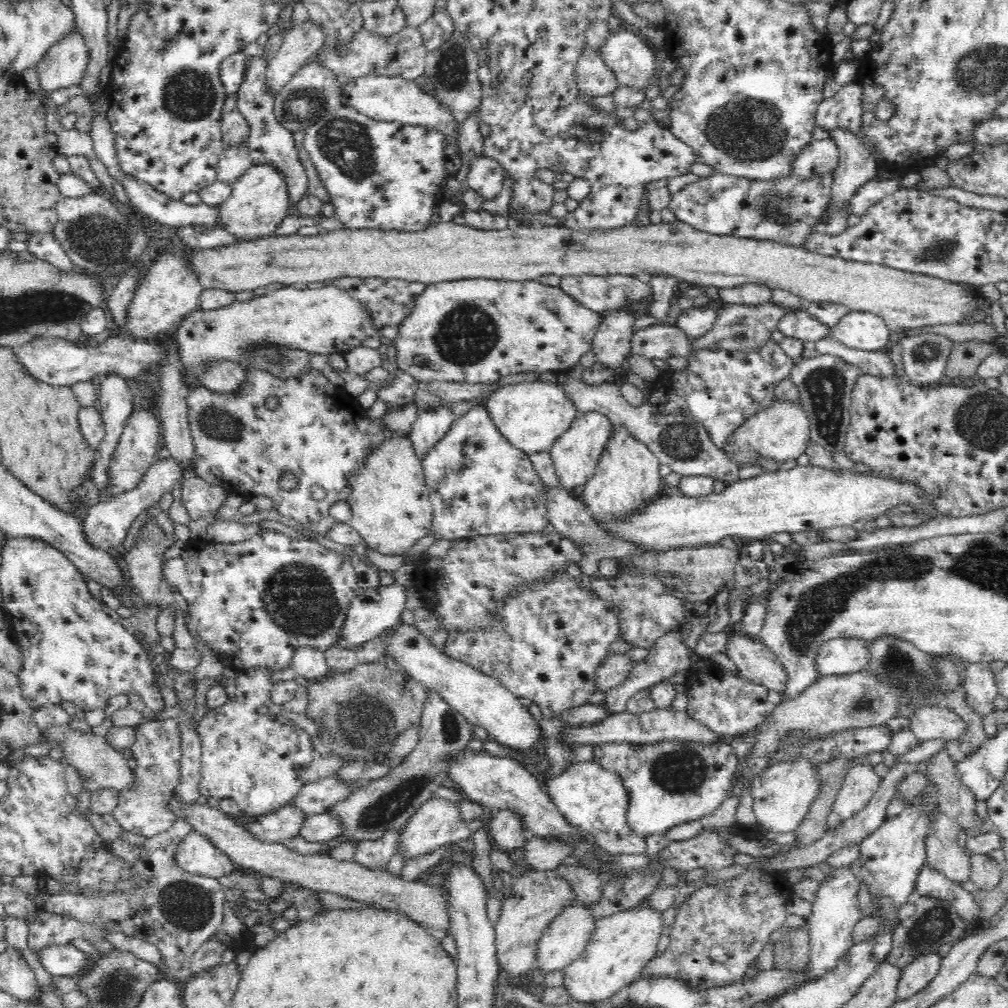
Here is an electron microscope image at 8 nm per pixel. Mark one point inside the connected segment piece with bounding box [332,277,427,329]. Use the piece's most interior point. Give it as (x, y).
(387, 302)

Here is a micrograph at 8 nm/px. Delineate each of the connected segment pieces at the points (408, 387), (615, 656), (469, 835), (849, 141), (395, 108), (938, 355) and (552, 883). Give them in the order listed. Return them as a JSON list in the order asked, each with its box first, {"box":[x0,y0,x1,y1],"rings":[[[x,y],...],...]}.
[{"box":[369,369,418,408],"rings":[[[396,369],[392,373],[392,384],[389,388],[382,387],[381,383],[370,383],[369,388],[374,389],[377,398],[388,402],[391,408],[400,408],[403,405],[413,401],[416,387],[418,386],[418,379],[404,371],[404,369]]]},{"box":[594,653,635,692],"rings":[[[608,653],[599,664],[594,675],[594,686],[596,692],[610,692],[622,684],[629,677],[635,662],[628,656],[618,653]]]},{"box":[395,796,473,862],"rings":[[[435,796],[428,802],[422,804],[420,808],[406,821],[406,824],[399,829],[397,845],[395,852],[404,858],[404,862],[410,862],[418,856],[432,854],[446,844],[455,842],[460,844],[465,842],[469,845],[473,843],[473,832],[468,829],[467,825],[460,818],[459,808],[460,801],[451,801],[447,798]]]},{"box":[814,128,878,235],"rings":[[[834,128],[830,133],[830,139],[835,142],[840,150],[840,162],[838,168],[833,172],[831,184],[832,220],[818,222],[814,228],[817,231],[828,233],[828,235],[840,234],[847,226],[847,214],[843,214],[841,208],[847,203],[847,198],[853,195],[857,188],[866,181],[878,178],[878,162],[874,159],[872,152],[865,146],[865,143],[848,128]]]},{"box":[342,76,466,177],"rings":[[[382,76],[349,79],[342,86],[342,105],[354,105],[358,111],[366,113],[376,120],[422,126],[430,128],[430,131],[438,131],[446,139],[443,151],[443,168],[445,168],[446,175],[462,177],[466,169],[466,160],[458,140],[456,140],[458,119],[454,118],[451,110],[445,104],[442,104],[434,95],[424,91],[416,81]]]},{"box":[899,333,953,386],"rings":[[[921,333],[906,336],[899,344],[902,348],[903,376],[910,383],[916,386],[934,385],[944,376],[945,366],[953,347],[953,342],[948,337],[936,333]]]},{"box":[495,869,578,982],"rings":[[[556,869],[546,871],[528,870],[513,880],[509,897],[502,903],[502,912],[496,922],[495,937],[497,958],[501,971],[508,974],[510,982],[525,982],[535,964],[535,944],[546,927],[564,908],[577,904],[578,893],[563,879]]]}]

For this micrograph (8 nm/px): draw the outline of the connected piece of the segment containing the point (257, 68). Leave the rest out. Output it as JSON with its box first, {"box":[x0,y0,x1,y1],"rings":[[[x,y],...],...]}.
{"box":[237,56,308,218],"rings":[[[258,56],[248,57],[244,80],[237,90],[237,107],[249,124],[249,148],[252,160],[256,164],[265,164],[277,168],[287,186],[288,214],[294,216],[294,218],[302,218],[302,213],[298,211],[298,202],[304,200],[304,196],[308,194],[308,173],[300,162],[293,133],[283,128],[273,111],[275,97],[265,86],[266,68],[267,64],[262,58],[258,58]]]}

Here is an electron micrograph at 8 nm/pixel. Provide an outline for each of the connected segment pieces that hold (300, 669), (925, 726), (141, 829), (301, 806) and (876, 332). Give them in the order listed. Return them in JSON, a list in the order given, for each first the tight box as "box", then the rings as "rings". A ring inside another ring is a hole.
[{"box":[290,647,332,683],"rings":[[[310,647],[298,648],[290,667],[298,680],[305,683],[323,680],[332,672],[325,659],[325,653]]]},{"box":[910,706,969,743],"rings":[[[921,706],[910,716],[911,731],[918,740],[940,740],[955,743],[969,730],[964,717],[941,706]]]},{"box":[113,719,182,838],"rings":[[[146,719],[136,726],[135,739],[130,747],[132,757],[136,760],[133,783],[130,788],[117,791],[119,797],[113,815],[122,830],[150,838],[168,830],[177,819],[176,813],[170,809],[179,783],[182,756],[177,719]]]},{"box":[291,773,360,816],"rings":[[[335,773],[328,778],[322,778],[318,782],[303,785],[294,795],[291,803],[303,816],[314,816],[327,812],[330,805],[343,799],[358,787],[360,786],[357,786],[357,784],[346,786],[343,782],[339,782]]]},{"box":[829,311,891,350],"rings":[[[848,311],[829,332],[835,342],[856,350],[886,350],[891,330],[873,312]]]}]

